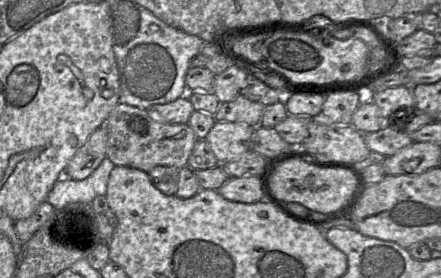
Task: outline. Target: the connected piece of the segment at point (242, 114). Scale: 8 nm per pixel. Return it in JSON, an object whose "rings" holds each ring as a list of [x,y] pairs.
{"rings":[[[239,95],[231,102],[220,103],[214,118],[218,122],[241,123],[250,127],[260,126],[265,106]]]}

